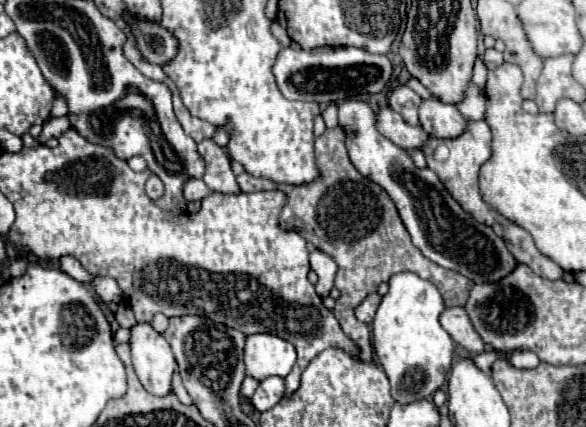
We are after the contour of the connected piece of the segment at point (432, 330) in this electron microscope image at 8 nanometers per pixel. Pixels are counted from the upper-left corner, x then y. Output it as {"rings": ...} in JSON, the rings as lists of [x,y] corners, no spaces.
{"rings":[[[409,271],[395,273],[389,279],[389,293],[381,299],[373,321],[373,347],[377,363],[385,369],[391,381],[391,395],[395,401],[413,403],[431,397],[445,383],[455,343],[439,323],[443,311],[445,301],[431,281]]]}

